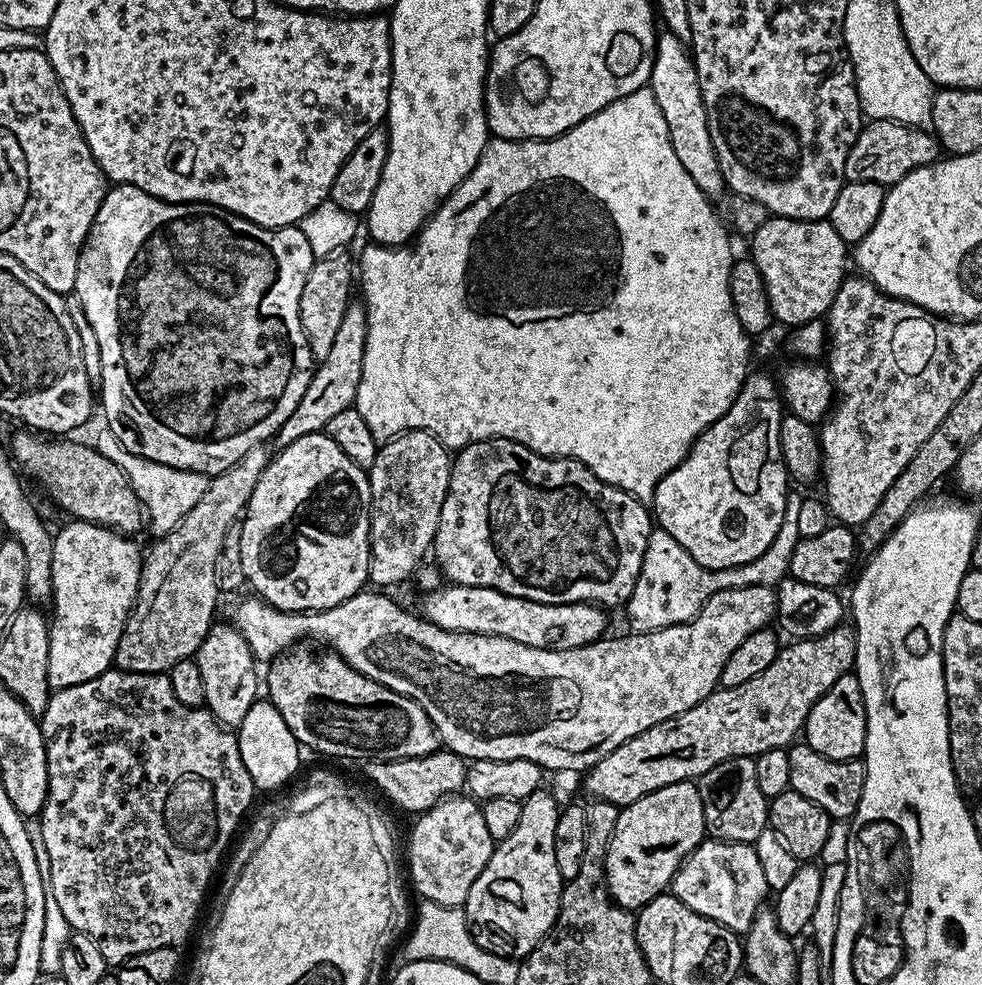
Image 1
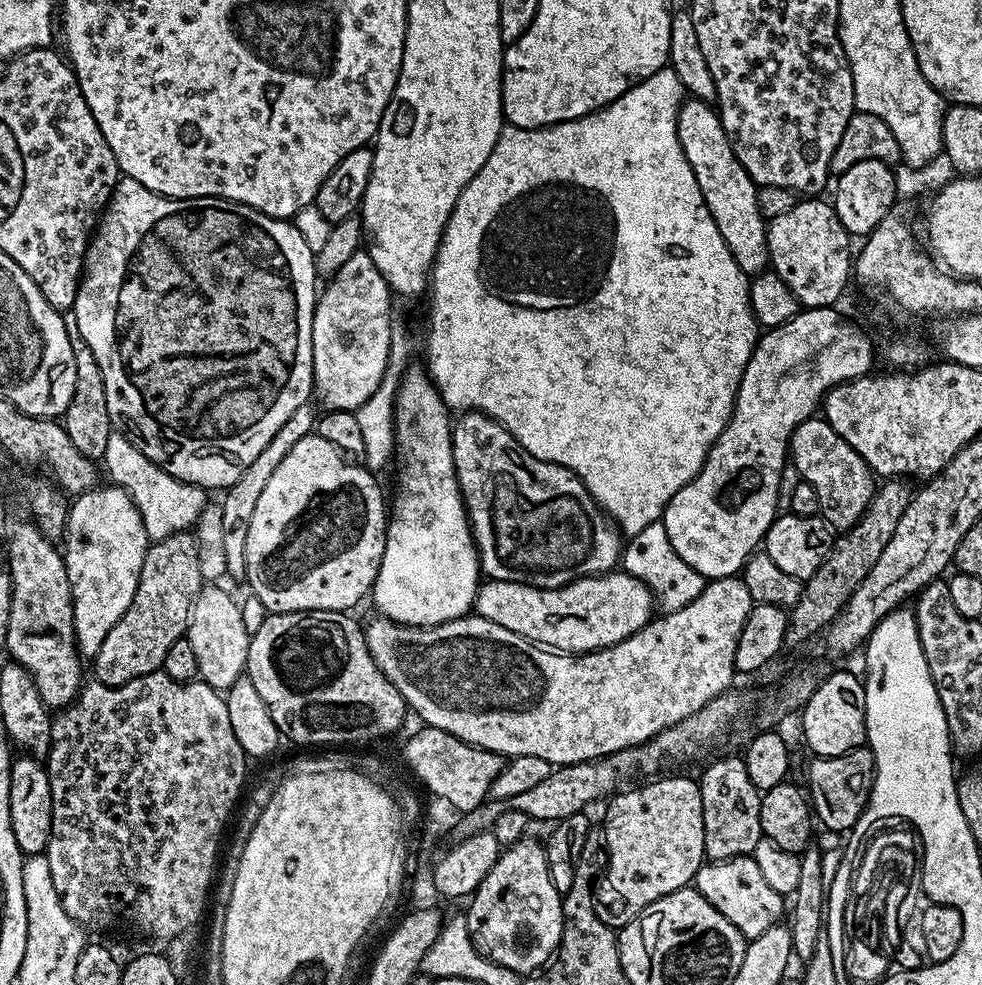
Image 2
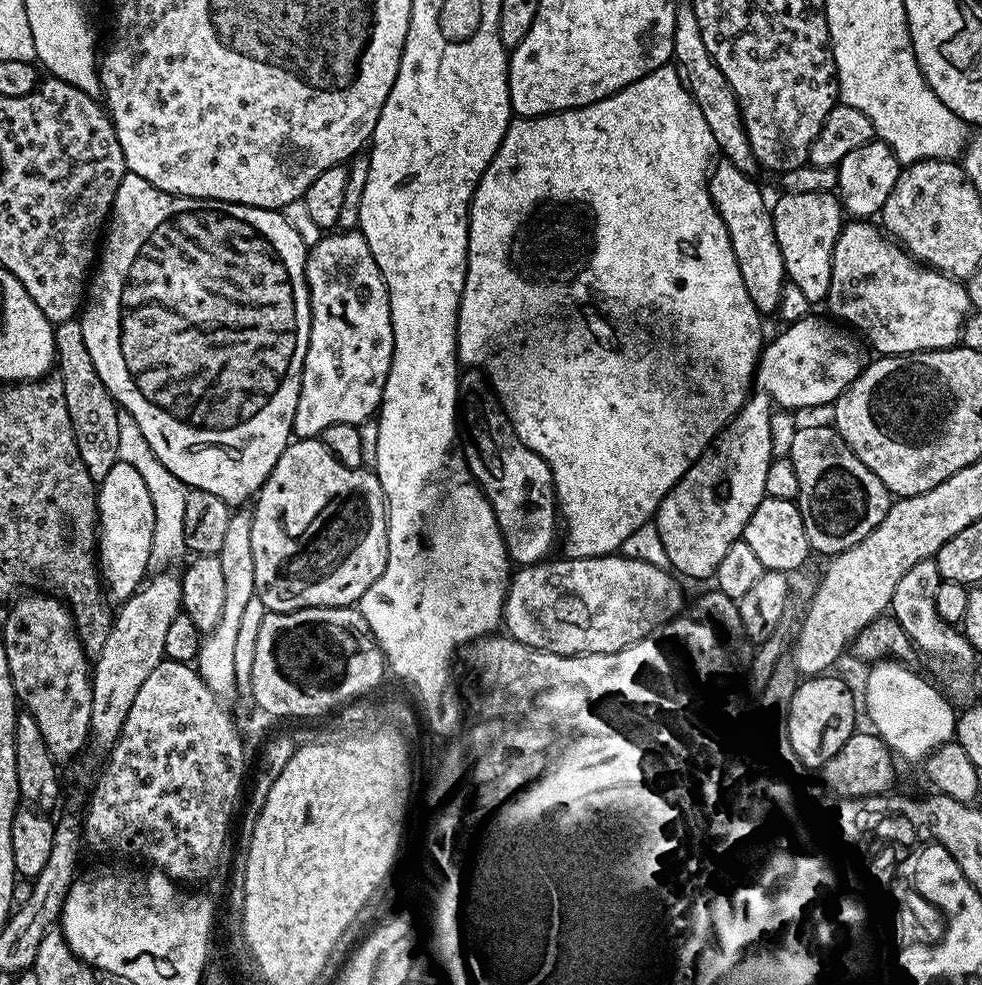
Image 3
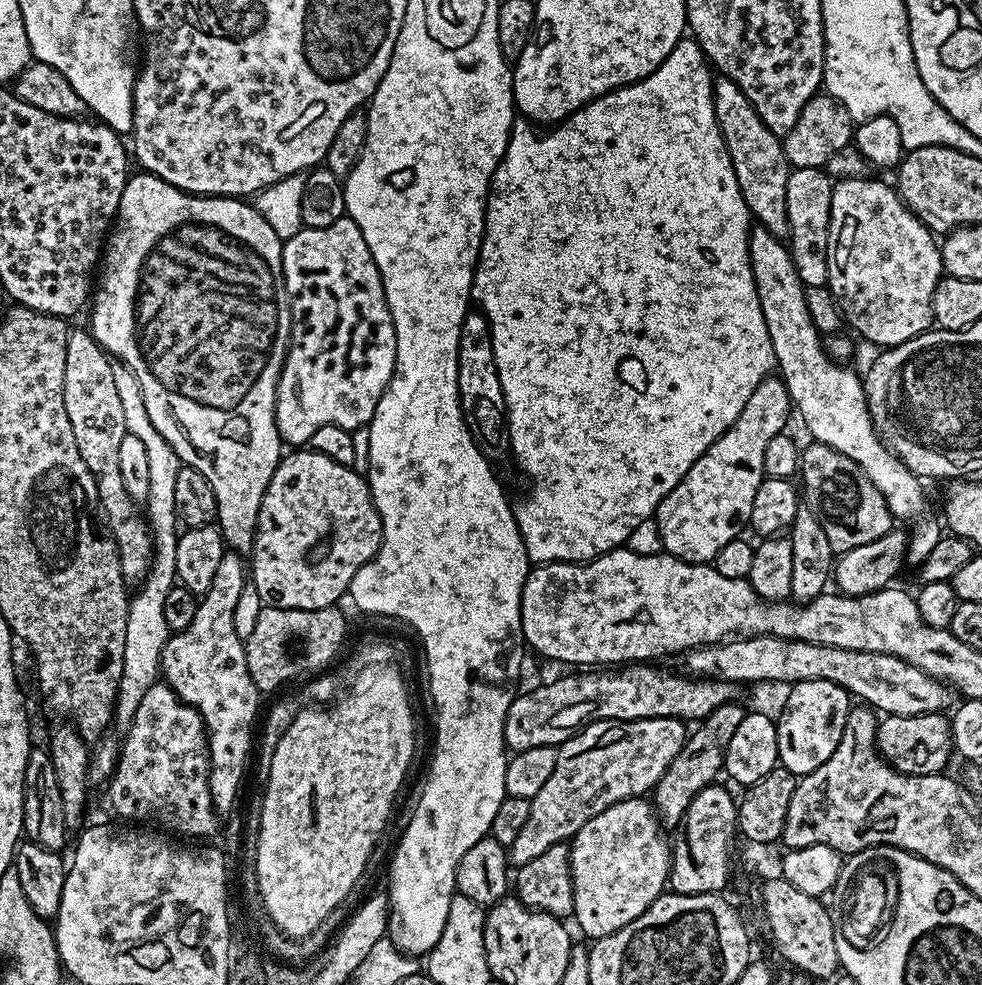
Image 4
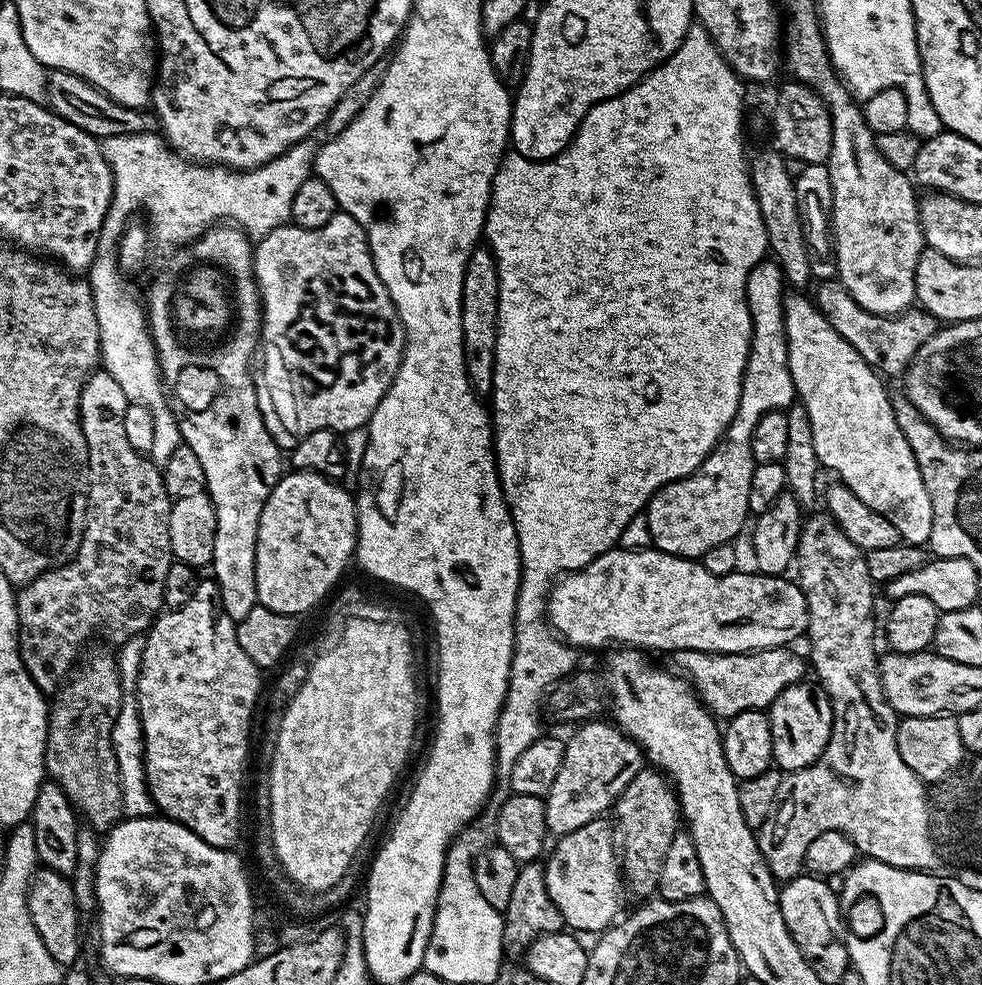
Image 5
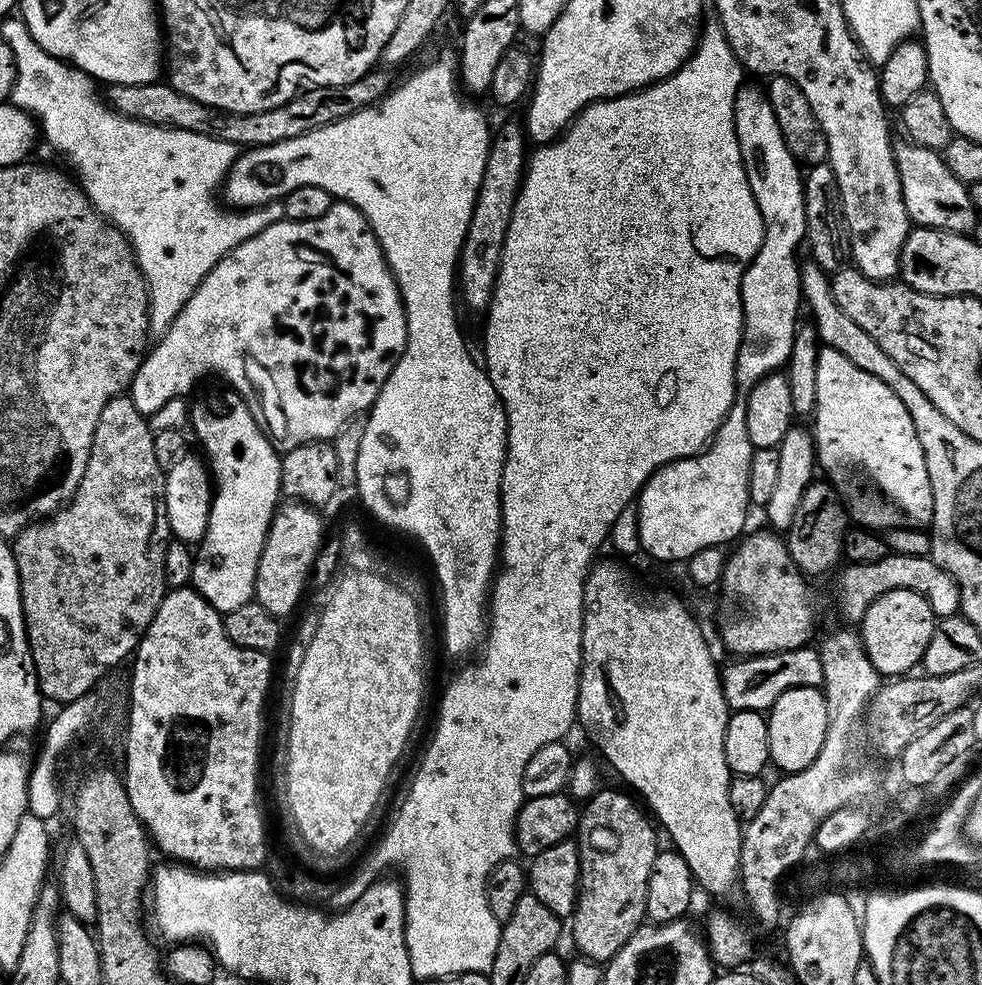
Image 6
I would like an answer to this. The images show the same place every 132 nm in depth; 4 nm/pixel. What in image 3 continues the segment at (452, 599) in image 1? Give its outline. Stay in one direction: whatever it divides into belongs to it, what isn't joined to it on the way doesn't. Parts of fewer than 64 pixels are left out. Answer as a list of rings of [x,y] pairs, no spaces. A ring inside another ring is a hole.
[[[621,554],[595,556],[585,560],[552,559],[517,567],[510,576],[502,624],[507,635],[526,646],[534,646],[563,656],[617,652],[653,635],[668,621],[681,615],[683,608],[680,607],[684,604],[684,592],[679,584],[681,581],[667,567],[659,568],[648,561],[632,560]]]

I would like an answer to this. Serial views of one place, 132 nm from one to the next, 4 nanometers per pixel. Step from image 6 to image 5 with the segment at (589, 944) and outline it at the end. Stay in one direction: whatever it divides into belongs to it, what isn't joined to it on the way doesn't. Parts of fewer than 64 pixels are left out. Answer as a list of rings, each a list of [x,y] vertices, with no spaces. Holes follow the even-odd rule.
[[[645,766],[640,769],[634,778],[630,778],[630,786],[622,790],[622,794],[616,799],[614,813],[616,812],[616,824],[614,820],[614,832],[618,837],[619,847],[622,849],[622,872],[626,877],[626,888],[639,898],[648,898],[657,891],[662,874],[662,862],[666,858],[666,850],[670,850],[670,842],[674,842],[677,832],[682,828],[680,815],[680,802],[676,798],[675,787],[670,783],[663,772]]]

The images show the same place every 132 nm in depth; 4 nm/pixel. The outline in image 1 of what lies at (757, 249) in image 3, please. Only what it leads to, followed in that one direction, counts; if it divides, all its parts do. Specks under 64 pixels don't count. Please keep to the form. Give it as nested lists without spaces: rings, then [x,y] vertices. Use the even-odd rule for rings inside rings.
[[[666,30],[656,37],[656,60],[652,63],[650,87],[666,118],[670,142],[674,146],[674,154],[678,154],[678,162],[682,162],[686,174],[694,178],[705,196],[715,198],[720,191],[725,191],[726,185],[710,138],[710,117],[704,109],[696,66],[685,41],[674,38],[674,34]]]

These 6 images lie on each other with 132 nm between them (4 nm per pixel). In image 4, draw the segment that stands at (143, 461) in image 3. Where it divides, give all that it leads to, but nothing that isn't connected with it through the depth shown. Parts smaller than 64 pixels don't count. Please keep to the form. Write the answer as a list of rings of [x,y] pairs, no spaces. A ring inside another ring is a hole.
[[[123,366],[114,367],[114,382],[118,386],[118,398],[122,398],[122,414],[126,414],[127,435],[138,438],[142,446],[146,446],[146,458],[150,463],[150,490],[146,501],[146,518],[150,523],[154,551],[152,563],[142,581],[135,589],[134,595],[128,602],[128,617],[126,618],[126,654],[122,666],[120,679],[120,693],[116,696],[115,723],[121,724],[126,730],[136,717],[138,704],[142,702],[142,694],[150,690],[152,684],[157,683],[161,675],[160,659],[162,650],[166,646],[170,635],[166,626],[166,614],[162,609],[166,607],[166,594],[177,583],[176,579],[176,542],[178,539],[178,521],[174,506],[174,485],[181,468],[178,454],[158,434],[150,422],[150,414],[146,414],[146,402],[142,402],[142,390],[138,378],[130,369]],[[137,591],[137,592],[136,592]]]

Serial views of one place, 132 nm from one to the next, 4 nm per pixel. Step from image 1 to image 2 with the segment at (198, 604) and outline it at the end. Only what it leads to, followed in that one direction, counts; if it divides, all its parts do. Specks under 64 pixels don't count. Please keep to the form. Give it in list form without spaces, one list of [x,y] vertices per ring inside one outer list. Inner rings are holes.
[[[191,531],[175,532],[149,543],[138,578],[138,590],[134,590],[134,598],[126,614],[116,623],[114,630],[106,634],[106,642],[102,642],[94,657],[95,679],[106,686],[117,688],[134,678],[161,671],[170,646],[185,639],[188,616],[201,587],[198,546]]]

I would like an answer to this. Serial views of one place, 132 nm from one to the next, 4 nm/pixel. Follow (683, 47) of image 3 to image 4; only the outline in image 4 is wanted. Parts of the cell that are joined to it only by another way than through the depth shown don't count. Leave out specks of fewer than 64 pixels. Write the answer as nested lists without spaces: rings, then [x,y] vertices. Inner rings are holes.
[[[717,75],[712,85],[712,97],[718,130],[726,142],[734,166],[734,178],[738,178],[738,190],[746,202],[749,217],[754,218],[759,227],[770,230],[770,234],[787,237],[786,182],[790,165],[784,157],[781,137],[768,129],[762,118],[758,118],[758,110],[754,110],[750,98],[742,94],[733,80]]]

